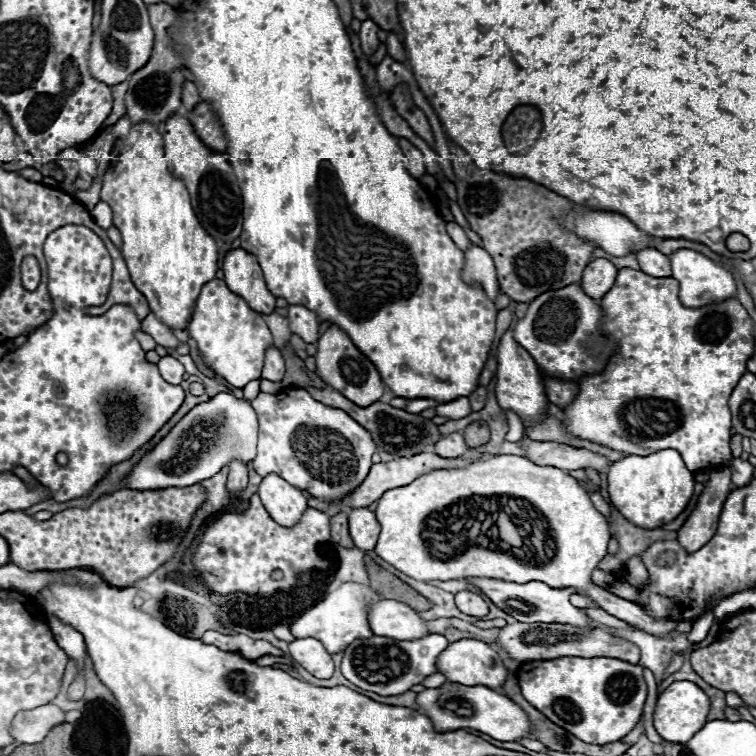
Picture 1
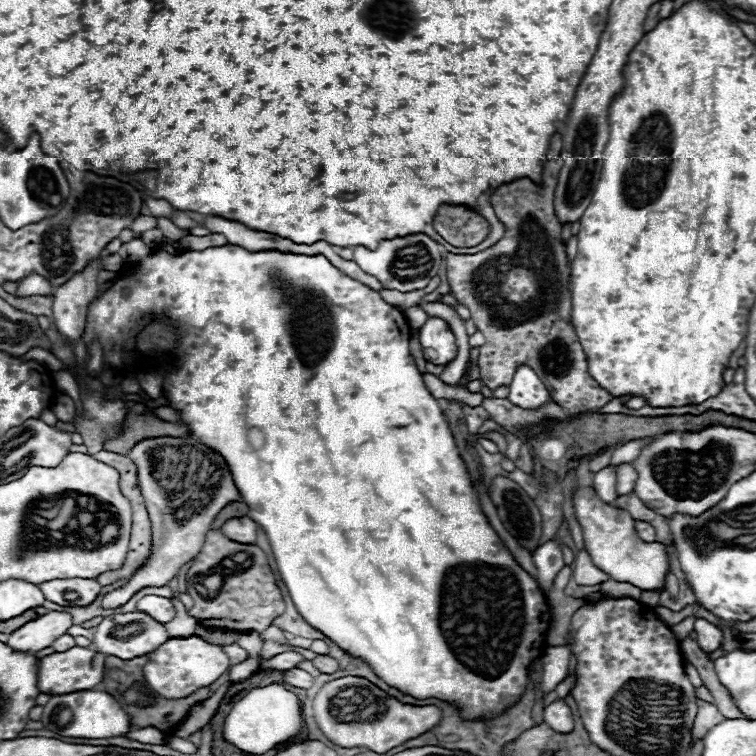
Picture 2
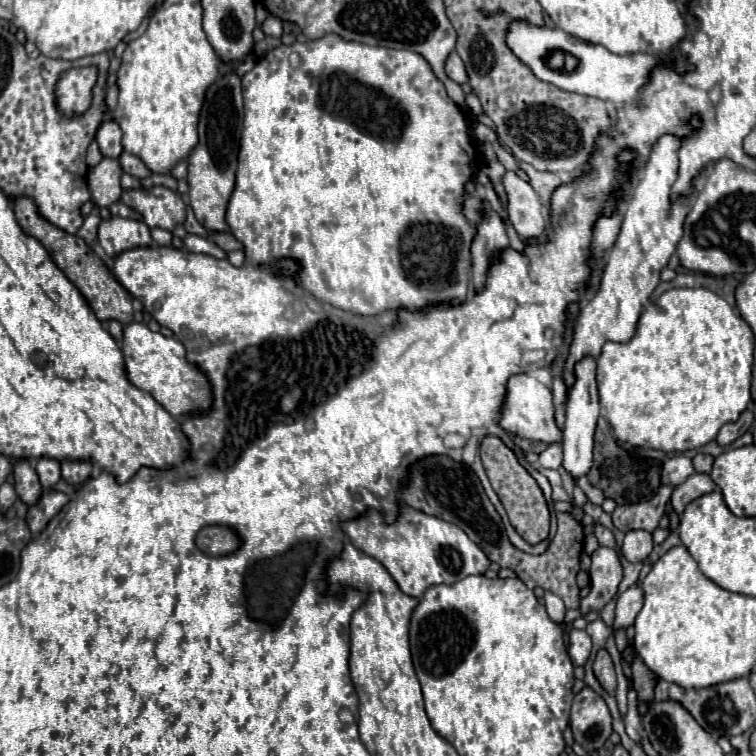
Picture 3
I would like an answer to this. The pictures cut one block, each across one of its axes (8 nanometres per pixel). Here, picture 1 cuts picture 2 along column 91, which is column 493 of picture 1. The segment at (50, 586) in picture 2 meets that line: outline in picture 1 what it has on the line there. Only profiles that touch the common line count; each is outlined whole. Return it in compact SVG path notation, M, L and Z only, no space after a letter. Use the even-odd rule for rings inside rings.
M466 578L470 584L474 584L488 600L492 600L500 610L504 610L506 614L514 616L518 622L568 622L572 626L580 626L580 628L588 628L590 618L576 606L570 604L568 600L568 590L556 590L546 586L544 582L524 582L524 584L516 584L516 582L504 582L504 580L494 580L494 578Z

